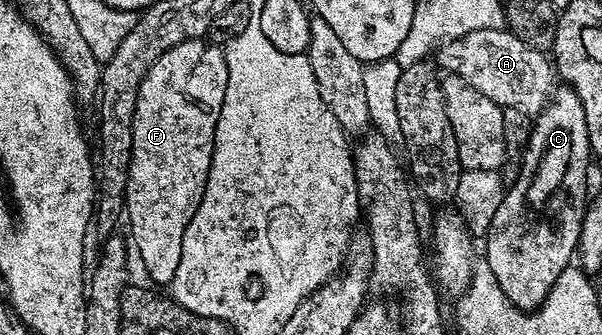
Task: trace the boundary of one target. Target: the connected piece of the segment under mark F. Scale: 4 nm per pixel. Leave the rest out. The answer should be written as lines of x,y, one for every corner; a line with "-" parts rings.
191,39
185,43
179,43
176,47
170,48
146,73
146,77
140,82
138,89
138,103
134,109
134,145
130,157
130,173
126,181
126,197
124,198
124,210
126,212
126,223
132,230
130,243
140,254
140,263
148,270
148,275
156,283
171,284
174,273
178,273
178,260
182,258
182,237
186,237
186,225
190,225
190,217
198,213
198,205
202,205
202,193
206,189
206,181
212,172
212,154
214,153
214,129
218,125
218,117
222,113
222,101
226,97
226,81
228,80
228,66
224,56
224,47
204,39

